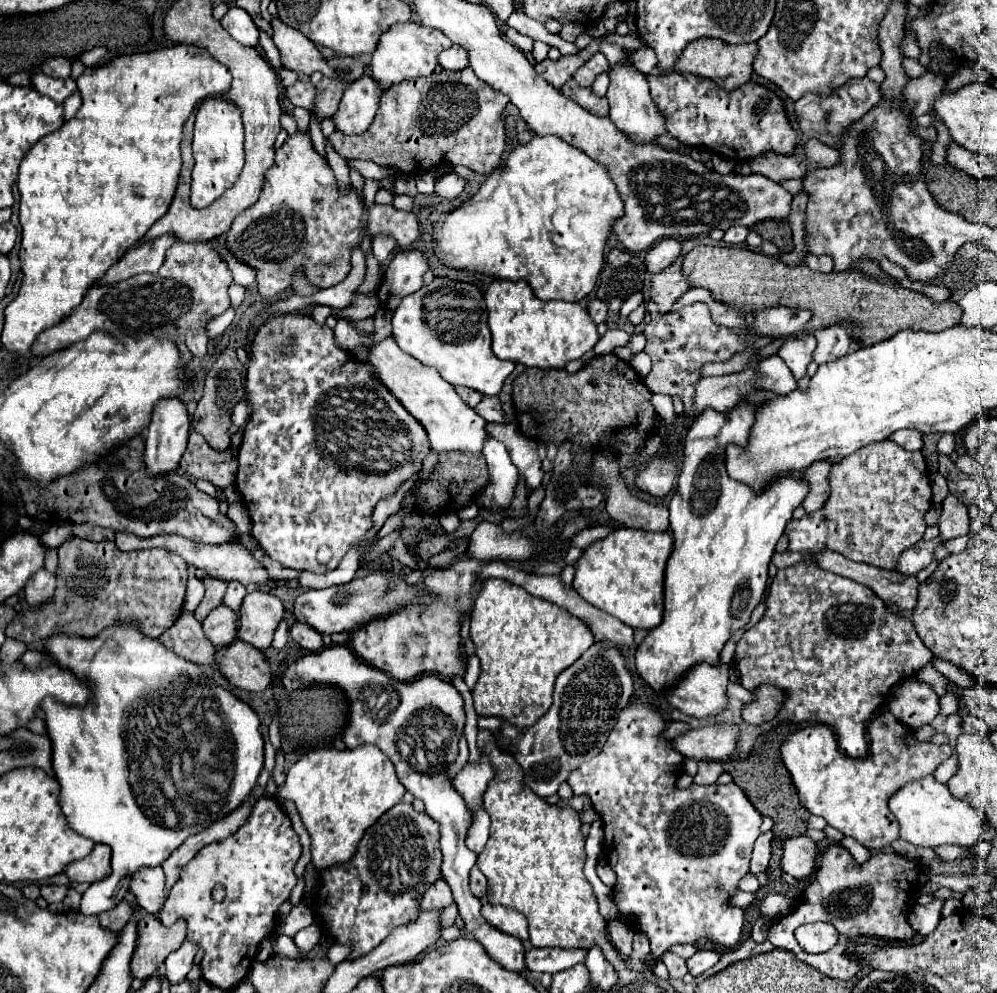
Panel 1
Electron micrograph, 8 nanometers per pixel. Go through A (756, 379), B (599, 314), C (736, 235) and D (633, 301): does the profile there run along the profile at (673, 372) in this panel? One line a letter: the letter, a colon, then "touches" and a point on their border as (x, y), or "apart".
A: touches (693, 396)
B: apart
C: apart
D: apart

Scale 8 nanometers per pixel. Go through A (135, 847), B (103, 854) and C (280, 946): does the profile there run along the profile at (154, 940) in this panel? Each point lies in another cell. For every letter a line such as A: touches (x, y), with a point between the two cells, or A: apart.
A: apart
B: apart
C: apart

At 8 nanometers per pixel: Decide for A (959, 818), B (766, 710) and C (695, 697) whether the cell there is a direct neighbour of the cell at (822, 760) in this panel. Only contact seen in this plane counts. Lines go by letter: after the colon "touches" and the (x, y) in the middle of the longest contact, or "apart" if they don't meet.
A: touches (893, 793)
B: apart
C: apart

